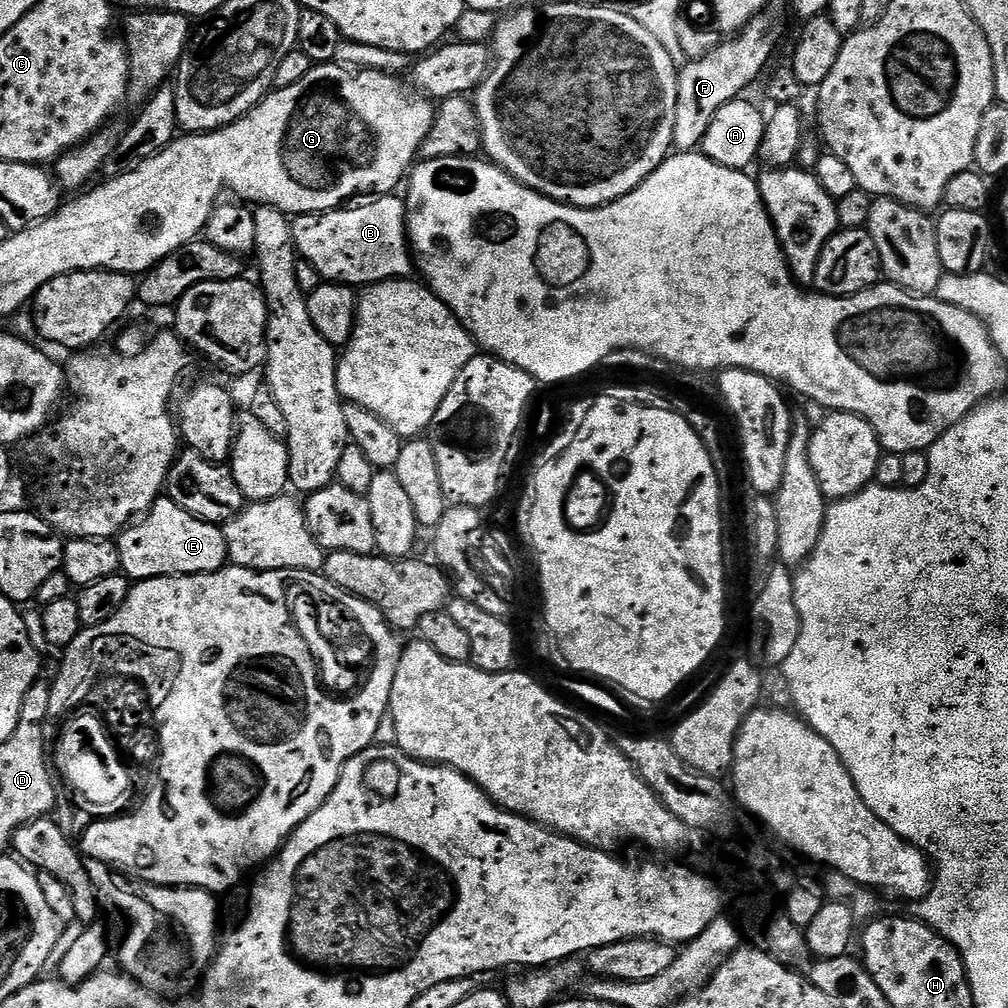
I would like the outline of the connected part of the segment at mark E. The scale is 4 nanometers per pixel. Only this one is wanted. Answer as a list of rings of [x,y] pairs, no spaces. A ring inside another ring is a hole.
[[[167,498],[155,500],[143,518],[129,524],[120,533],[118,543],[123,575],[132,582],[159,576],[201,576],[217,572],[229,563],[223,527],[199,520]]]

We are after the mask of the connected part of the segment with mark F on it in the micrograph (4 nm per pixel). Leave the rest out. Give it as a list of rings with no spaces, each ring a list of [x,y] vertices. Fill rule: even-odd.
[[[776,2],[769,3],[735,38],[725,39],[710,54],[706,54],[706,58],[691,61],[679,69],[676,82],[678,102],[672,139],[672,147],[676,152],[694,152],[703,145],[714,114],[718,114],[726,102],[747,93],[744,91],[763,74],[764,67],[771,62],[780,44],[783,32],[784,12]]]

